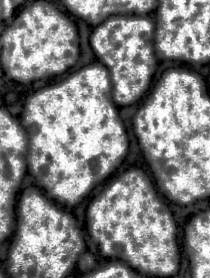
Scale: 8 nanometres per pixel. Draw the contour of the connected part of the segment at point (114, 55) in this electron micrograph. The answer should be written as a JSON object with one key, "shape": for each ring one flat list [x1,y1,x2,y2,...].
{"shape":[[110,16,106,22,92,30,90,46,96,58,110,70,112,96,118,106,130,106,140,102,150,88,156,70,152,36,154,20,148,16]]}

